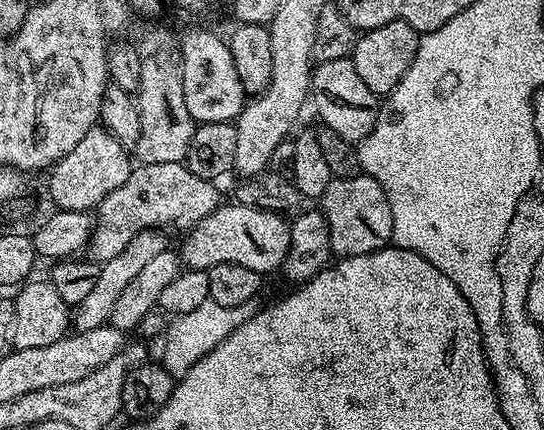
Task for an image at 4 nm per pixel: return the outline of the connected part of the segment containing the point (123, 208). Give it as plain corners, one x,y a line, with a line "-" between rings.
184,162
134,165
125,183
96,206
93,235
87,247
88,257
98,264
111,260
144,230
165,226
174,226
180,232
192,230
198,222
217,210
219,199
215,187
213,182
191,173

